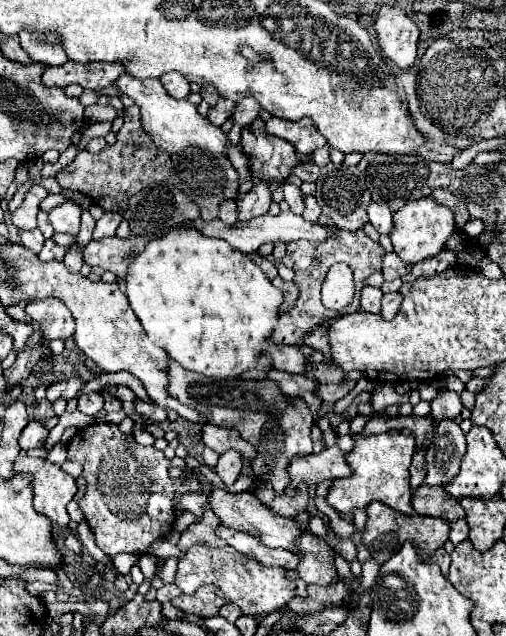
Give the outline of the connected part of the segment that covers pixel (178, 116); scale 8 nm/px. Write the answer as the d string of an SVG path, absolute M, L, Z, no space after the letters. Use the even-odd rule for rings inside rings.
M122 75L122 77L118 77L116 87L122 93L126 93L128 97L132 97L134 103L140 107L142 127L152 137L156 147L160 147L168 153L180 153L186 147L200 147L214 155L226 157L226 151L230 147L228 135L220 127L208 123L208 119L198 113L198 105L194 105L190 101L172 99L164 91L164 85L160 83L160 79L136 79L132 75Z

